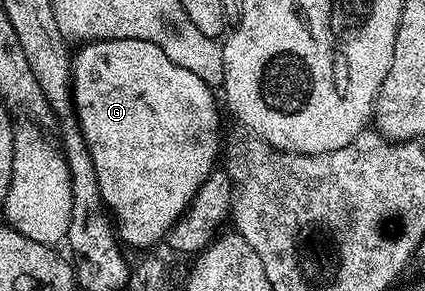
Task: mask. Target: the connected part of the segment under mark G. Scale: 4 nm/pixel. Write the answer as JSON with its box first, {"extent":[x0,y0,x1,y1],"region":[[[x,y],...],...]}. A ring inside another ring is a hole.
{"extent":[72,38,222,248],"region":[[[122,38],[121,40],[93,40],[91,42],[84,42],[79,45],[80,53],[77,51],[75,55],[72,57],[72,97],[74,98],[74,102],[76,103],[76,117],[80,119],[80,129],[82,130],[82,134],[86,138],[86,142],[88,143],[88,149],[90,150],[90,154],[94,158],[94,170],[98,174],[98,186],[100,187],[100,193],[102,194],[102,198],[104,199],[104,203],[111,215],[115,217],[118,221],[118,234],[119,237],[127,244],[134,244],[138,248],[146,248],[150,244],[156,244],[165,239],[167,237],[168,231],[172,229],[173,224],[176,223],[176,219],[179,218],[184,211],[188,209],[188,207],[192,204],[192,199],[198,194],[198,190],[202,186],[202,182],[206,182],[206,178],[212,173],[217,171],[218,164],[216,164],[216,159],[221,159],[222,156],[222,144],[220,148],[220,112],[216,109],[216,100],[218,104],[218,96],[217,93],[213,90],[210,85],[202,80],[202,78],[198,78],[198,74],[194,74],[191,70],[186,70],[186,66],[182,66],[180,64],[179,59],[170,57],[164,53],[165,45],[163,43],[157,42],[155,40],[139,40],[138,38]]]}

